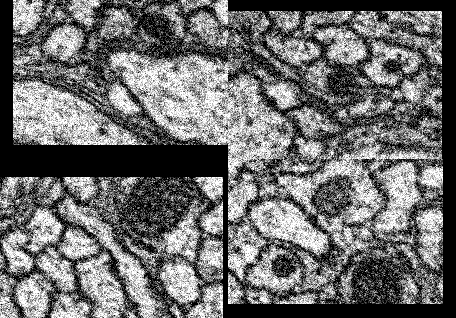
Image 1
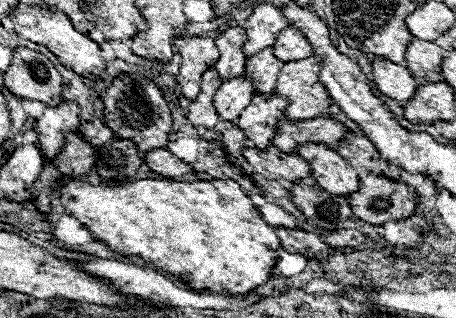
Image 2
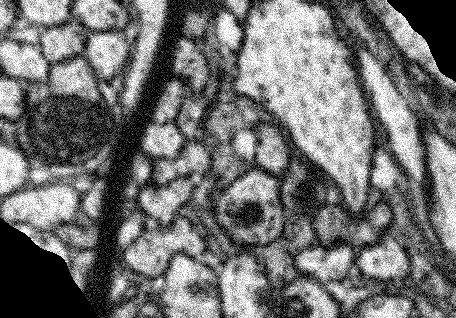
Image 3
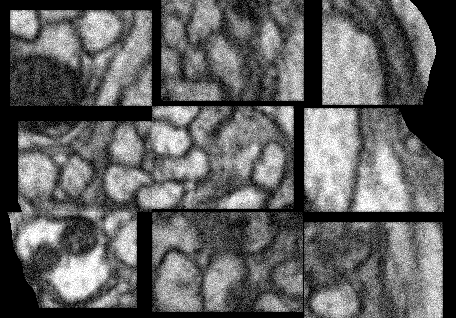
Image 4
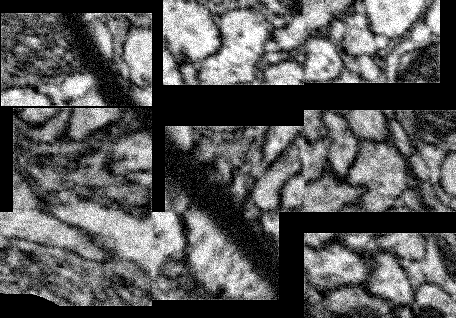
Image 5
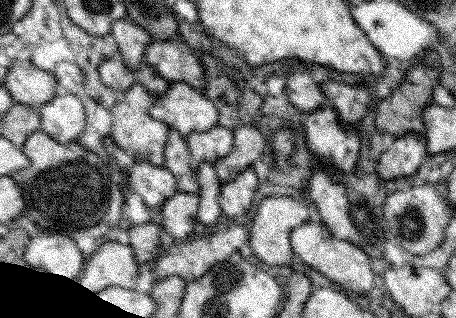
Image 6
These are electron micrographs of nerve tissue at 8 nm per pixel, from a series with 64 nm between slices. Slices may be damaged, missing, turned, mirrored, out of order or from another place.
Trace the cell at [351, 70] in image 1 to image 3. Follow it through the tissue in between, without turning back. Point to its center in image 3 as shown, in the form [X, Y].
[194, 3]

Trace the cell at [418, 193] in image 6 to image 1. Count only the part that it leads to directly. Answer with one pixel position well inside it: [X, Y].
[280, 271]

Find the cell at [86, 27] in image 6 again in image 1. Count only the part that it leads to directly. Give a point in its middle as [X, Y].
[387, 65]

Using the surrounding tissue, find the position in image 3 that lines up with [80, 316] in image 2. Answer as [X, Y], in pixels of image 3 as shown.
[454, 117]

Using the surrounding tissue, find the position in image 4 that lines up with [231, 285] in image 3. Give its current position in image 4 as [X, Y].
[213, 287]

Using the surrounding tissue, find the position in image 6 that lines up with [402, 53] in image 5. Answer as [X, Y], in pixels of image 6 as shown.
[102, 226]

